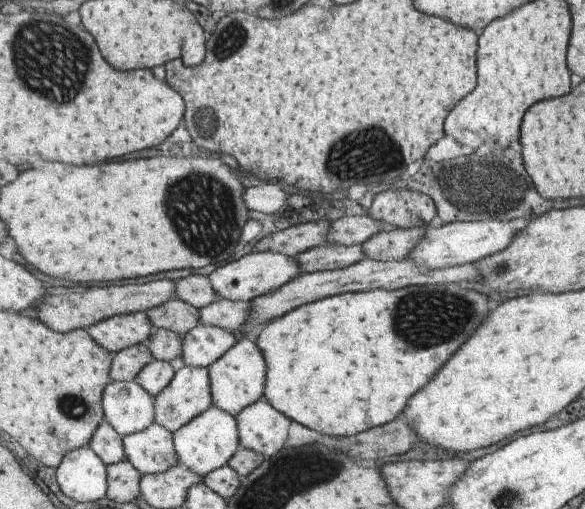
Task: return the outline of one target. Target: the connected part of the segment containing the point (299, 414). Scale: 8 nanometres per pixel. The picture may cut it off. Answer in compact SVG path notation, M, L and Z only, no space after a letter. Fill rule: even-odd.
M432 283L394 290L376 289L357 293L342 293L303 304L287 312L284 316L268 322L268 326L256 338L255 342L259 345L259 349L263 351L264 358L267 361L267 382L263 396L267 398L267 401L273 407L276 407L276 410L287 415L289 419L296 420L296 422L311 428L317 435L327 434L328 436L338 436L341 438L363 433L365 430L370 430L390 422L398 416L403 416L408 398L412 394L416 394L416 391L421 390L422 386L426 386L426 382L430 382L436 376L436 372L440 370L440 367L444 366L444 362L448 362L448 358L474 334L474 330L488 316L491 306L491 303L487 301L487 295L479 294L476 290L470 290L470 288L464 288L464 286L459 286L458 283ZM402 354L404 354L404 358L406 358L406 354L410 354L410 356L416 354L418 362L412 364L412 360L408 360L410 364L402 364L402 360L404 360Z

